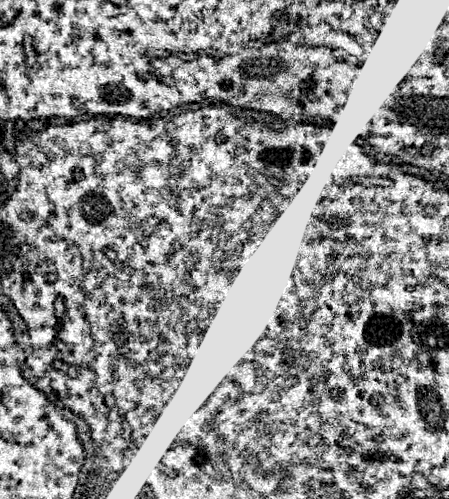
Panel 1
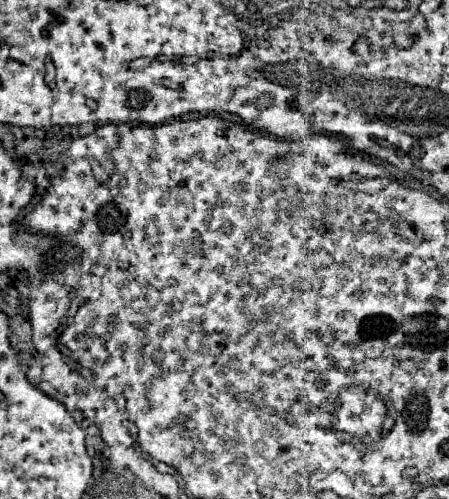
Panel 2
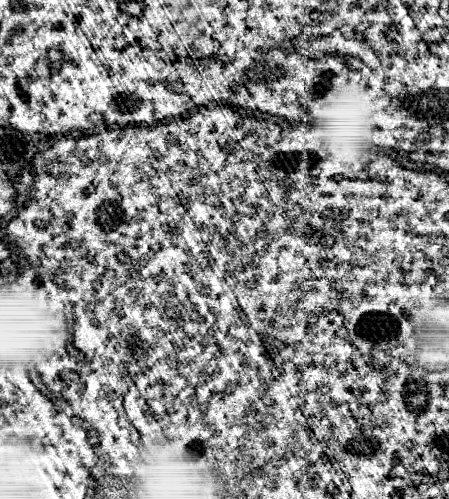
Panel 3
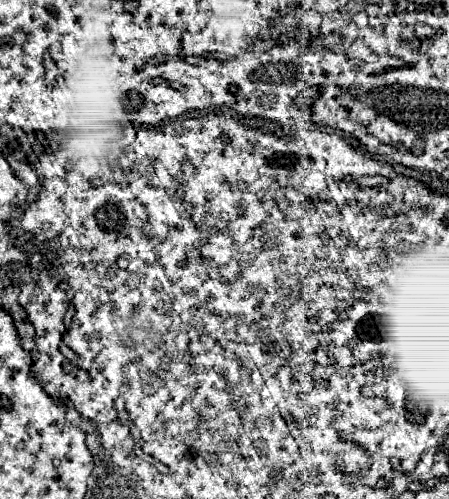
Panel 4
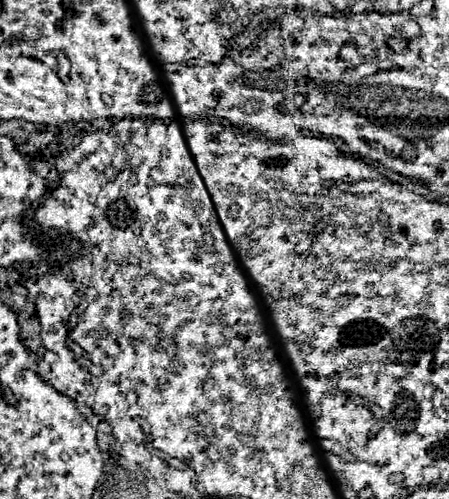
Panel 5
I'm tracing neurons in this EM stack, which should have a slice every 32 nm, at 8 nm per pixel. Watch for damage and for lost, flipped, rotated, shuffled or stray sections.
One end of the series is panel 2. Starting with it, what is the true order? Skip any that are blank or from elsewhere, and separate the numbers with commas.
2, 5, 4, 1, 3

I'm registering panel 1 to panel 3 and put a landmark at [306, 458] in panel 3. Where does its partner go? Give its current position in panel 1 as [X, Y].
[318, 465]

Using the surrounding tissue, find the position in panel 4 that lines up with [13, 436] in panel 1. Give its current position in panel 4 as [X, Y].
[23, 442]

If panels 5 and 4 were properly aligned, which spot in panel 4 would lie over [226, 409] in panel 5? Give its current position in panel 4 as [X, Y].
[209, 415]

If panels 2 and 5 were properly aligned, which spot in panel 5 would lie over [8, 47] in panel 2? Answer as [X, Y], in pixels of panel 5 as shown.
[20, 43]

